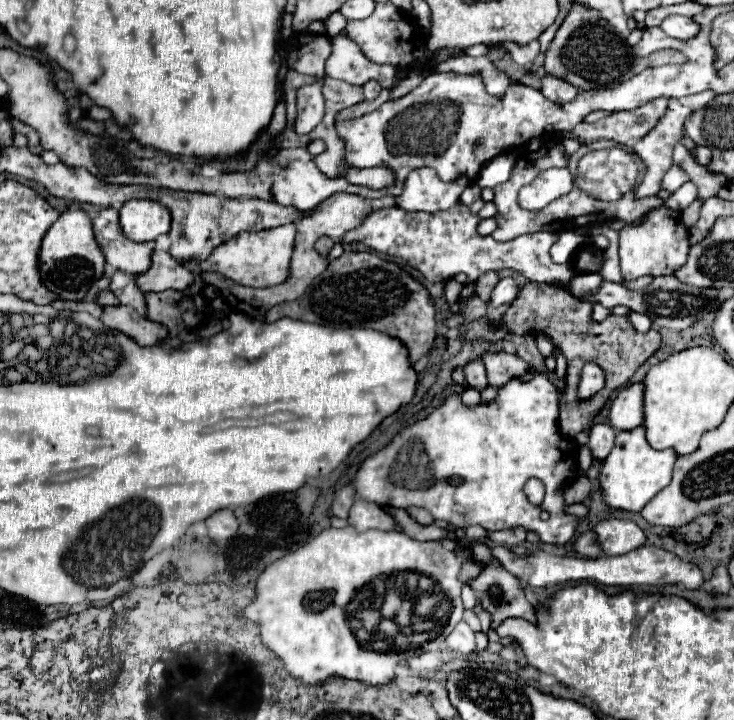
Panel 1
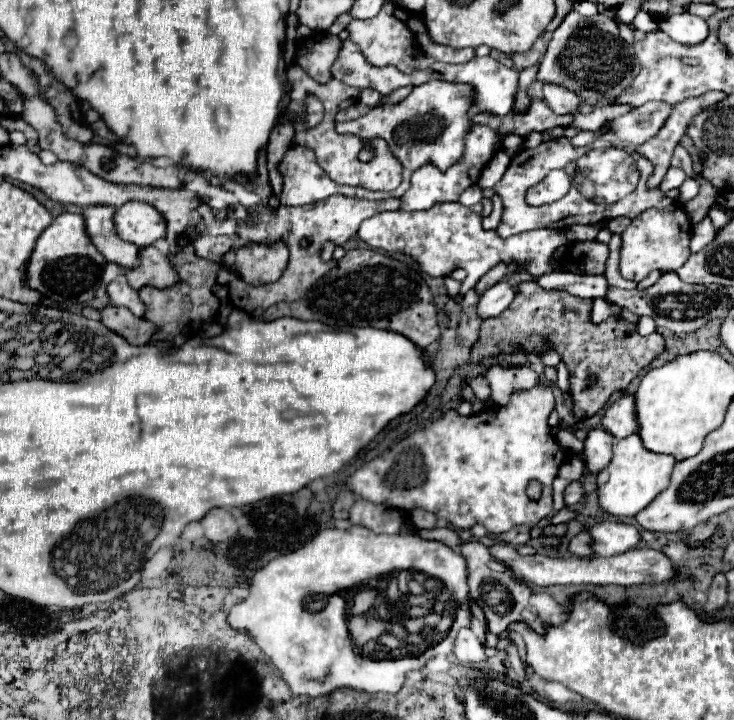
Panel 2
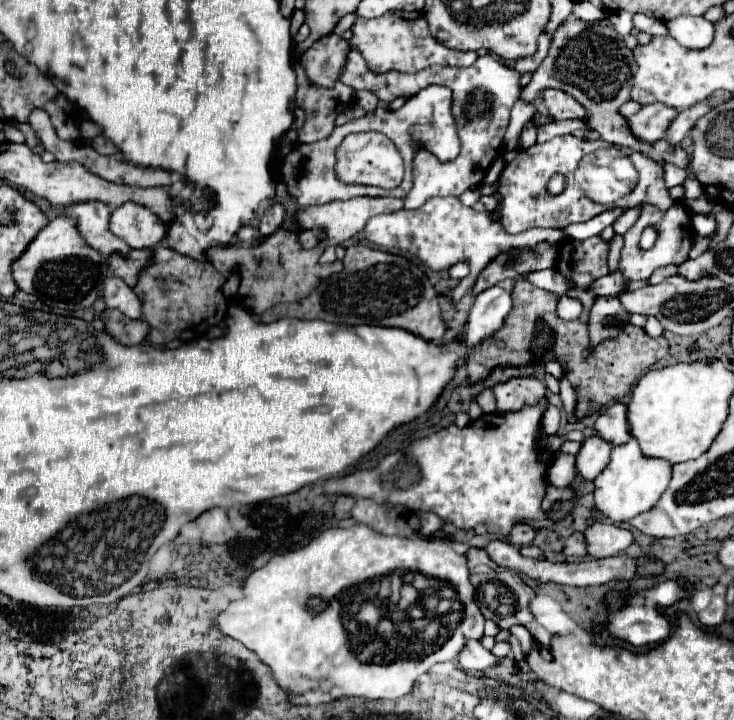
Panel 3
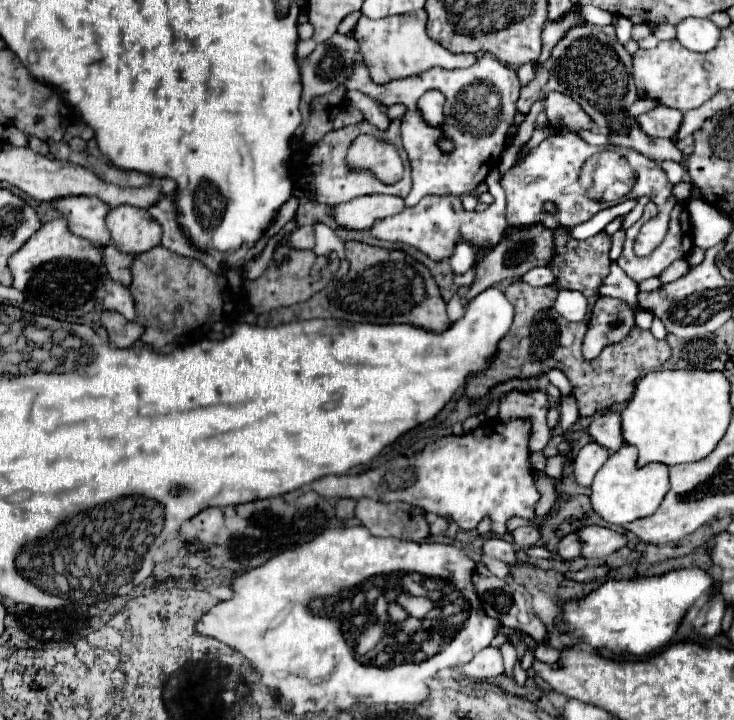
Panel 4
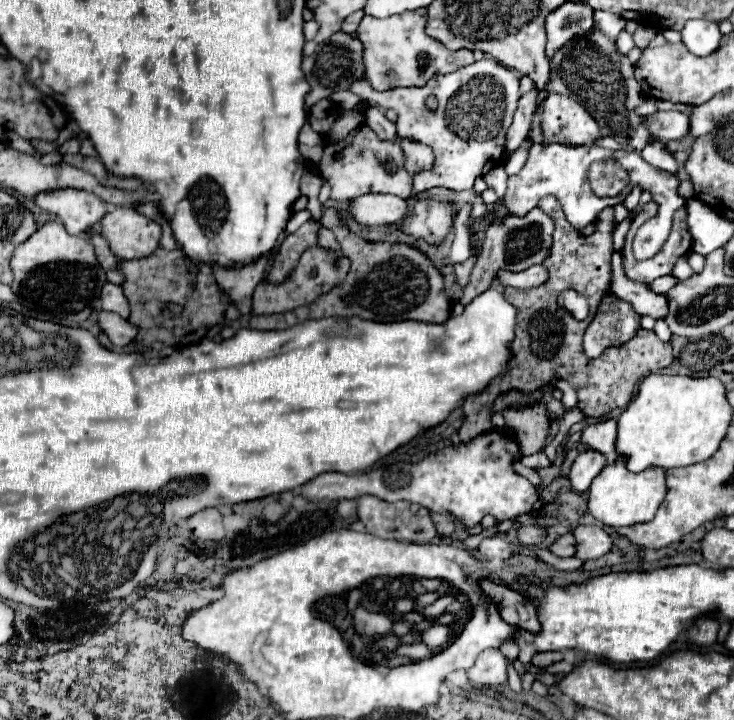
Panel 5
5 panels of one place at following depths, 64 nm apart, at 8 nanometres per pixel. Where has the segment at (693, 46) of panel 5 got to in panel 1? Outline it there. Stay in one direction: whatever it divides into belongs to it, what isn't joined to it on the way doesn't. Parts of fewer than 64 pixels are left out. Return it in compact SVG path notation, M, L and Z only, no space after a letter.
M680 14L664 18L664 22L660 24L660 28L670 38L676 38L676 40L692 40L692 38L696 38L700 34L700 24L694 22L688 16L680 16Z

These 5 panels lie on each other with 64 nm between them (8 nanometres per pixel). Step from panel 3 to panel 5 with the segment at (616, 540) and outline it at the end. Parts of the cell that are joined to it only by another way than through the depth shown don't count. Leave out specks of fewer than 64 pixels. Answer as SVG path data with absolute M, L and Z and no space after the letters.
M578 526L572 530L576 538L576 552L574 558L580 560L596 560L610 552L612 538L598 526Z

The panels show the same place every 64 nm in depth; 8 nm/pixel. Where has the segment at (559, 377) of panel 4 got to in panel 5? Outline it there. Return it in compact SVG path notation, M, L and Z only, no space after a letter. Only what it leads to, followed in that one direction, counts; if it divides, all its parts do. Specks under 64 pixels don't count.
M558 380L558 386L556 386L556 388L564 392L564 396L562 396L562 404L564 404L564 410L572 410L572 408L578 408L578 396L576 396L576 392L572 390L572 386L570 386L568 382L564 382L564 380Z

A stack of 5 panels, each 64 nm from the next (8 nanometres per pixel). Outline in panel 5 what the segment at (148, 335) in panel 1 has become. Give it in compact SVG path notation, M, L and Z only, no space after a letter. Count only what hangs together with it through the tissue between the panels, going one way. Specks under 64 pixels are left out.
M100 312L98 314L98 326L100 326L100 330L108 336L108 340L114 346L126 346L126 344L130 344L134 340L136 332L138 332L128 320L120 318L114 312Z

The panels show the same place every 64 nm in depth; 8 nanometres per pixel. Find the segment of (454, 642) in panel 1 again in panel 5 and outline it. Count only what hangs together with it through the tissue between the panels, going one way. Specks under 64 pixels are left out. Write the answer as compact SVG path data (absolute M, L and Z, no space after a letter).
M484 650L476 664L468 670L468 678L476 688L496 688L508 684L506 660L500 650Z

